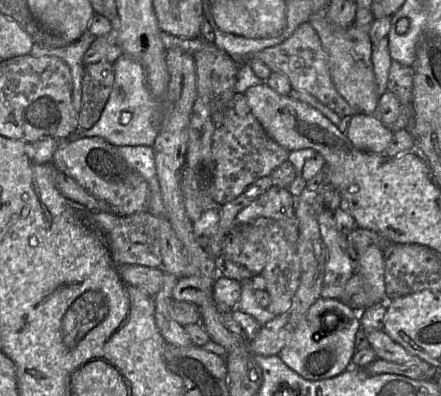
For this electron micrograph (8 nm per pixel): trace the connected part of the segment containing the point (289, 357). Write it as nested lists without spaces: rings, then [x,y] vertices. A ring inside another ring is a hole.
[[[319,298],[297,324],[290,340],[278,354],[282,361],[308,380],[335,377],[351,367],[360,315],[339,299]]]

